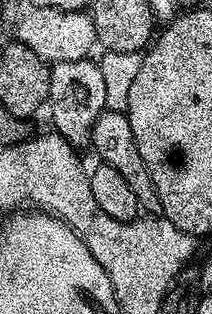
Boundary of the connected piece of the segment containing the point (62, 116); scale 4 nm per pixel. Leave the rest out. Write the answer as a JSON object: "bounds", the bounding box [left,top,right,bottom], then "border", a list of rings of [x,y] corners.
{"bounds":[46,59,109,147],"border":[[[85,59],[74,62],[58,62],[51,66],[48,74],[50,91],[46,102],[47,112],[52,112],[51,128],[68,140],[73,147],[87,146],[92,139],[92,128],[100,114],[109,108],[108,81],[104,73]]]}

